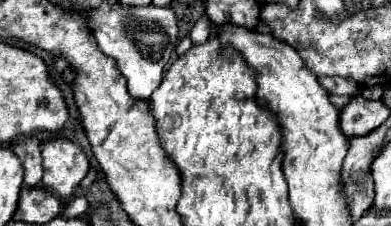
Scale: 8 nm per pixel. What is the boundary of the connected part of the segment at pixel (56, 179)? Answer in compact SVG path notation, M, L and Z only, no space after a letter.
M49 140L41 146L41 154L43 186L63 200L71 198L89 172L89 158L81 146L71 140Z

